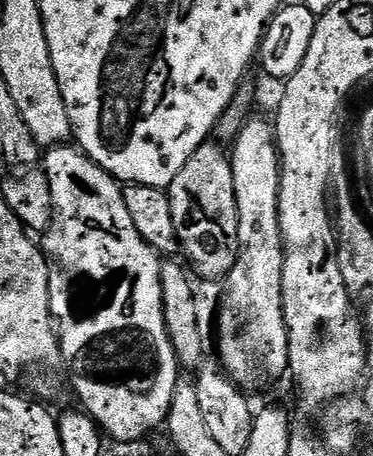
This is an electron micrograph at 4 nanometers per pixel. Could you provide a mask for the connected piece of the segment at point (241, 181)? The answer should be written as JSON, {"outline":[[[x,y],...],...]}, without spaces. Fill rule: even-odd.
{"outline":[[[249,119],[230,148],[234,194],[238,206],[238,238],[236,261],[226,277],[224,313],[220,316],[220,353],[218,359],[224,371],[245,389],[268,384],[288,372],[288,327],[284,324],[282,306],[282,262],[284,247],[278,226],[278,186],[280,185],[279,157],[273,127],[262,120]]]}

